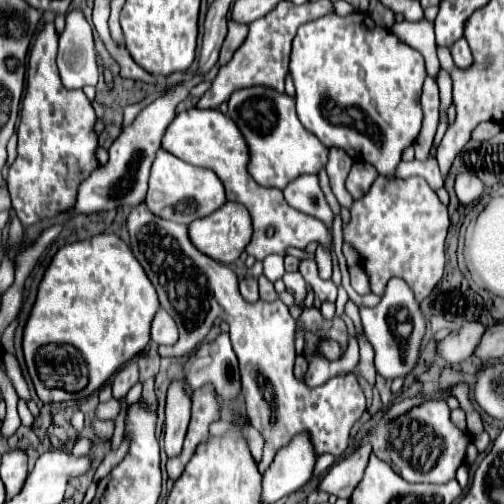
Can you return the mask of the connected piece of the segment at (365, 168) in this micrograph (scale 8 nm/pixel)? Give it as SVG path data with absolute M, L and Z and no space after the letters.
M354 162L352 170L350 170L348 178L346 178L346 190L352 194L354 200L358 200L370 190L372 182L376 180L376 176L378 176L378 172L376 172L376 168L372 164Z

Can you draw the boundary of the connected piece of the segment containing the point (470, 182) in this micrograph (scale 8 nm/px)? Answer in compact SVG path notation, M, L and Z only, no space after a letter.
M458 174L454 182L454 192L462 204L472 204L482 196L484 184L474 174Z

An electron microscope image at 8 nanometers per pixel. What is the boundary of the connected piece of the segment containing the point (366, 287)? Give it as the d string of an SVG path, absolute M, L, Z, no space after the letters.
M352 266L352 268L348 268L348 272L350 272L352 288L358 294L370 294L370 284L368 284L368 276L366 276L364 268L362 266Z

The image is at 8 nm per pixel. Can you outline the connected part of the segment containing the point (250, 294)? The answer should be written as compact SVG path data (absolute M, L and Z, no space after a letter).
M248 276L240 280L240 294L246 302L256 302L258 300L258 280Z

